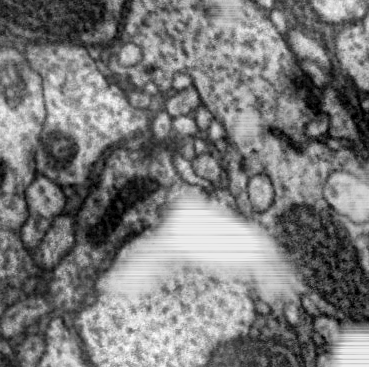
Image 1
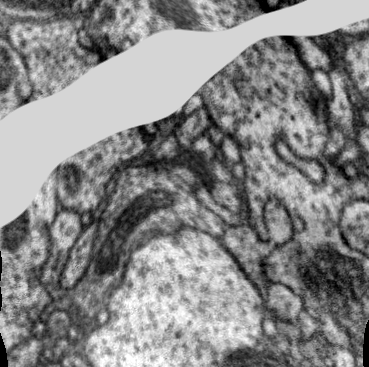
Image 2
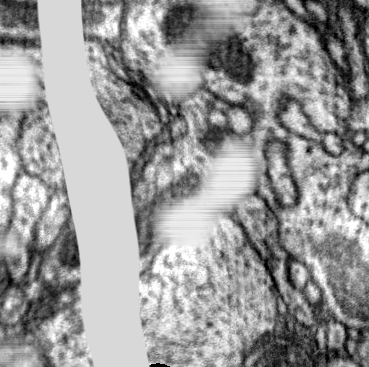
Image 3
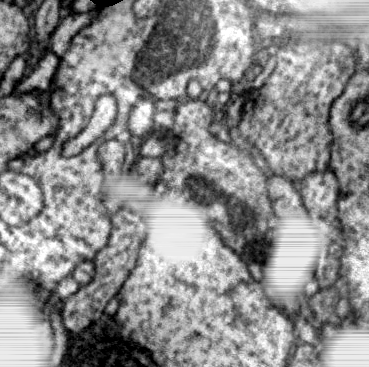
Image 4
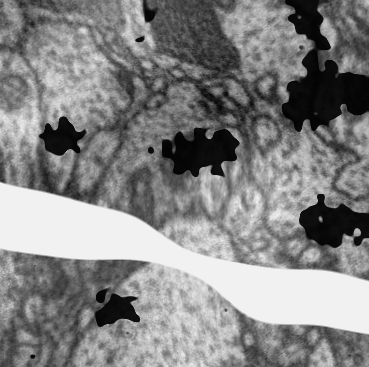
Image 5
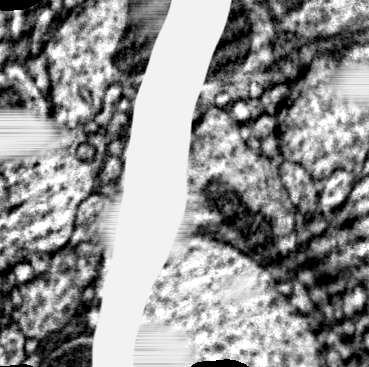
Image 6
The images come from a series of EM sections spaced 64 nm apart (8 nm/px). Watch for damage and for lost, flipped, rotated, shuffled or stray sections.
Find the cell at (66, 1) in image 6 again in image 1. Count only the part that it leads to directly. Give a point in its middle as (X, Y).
(306, 48)

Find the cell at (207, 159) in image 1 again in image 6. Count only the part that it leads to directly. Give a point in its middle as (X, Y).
(112, 168)

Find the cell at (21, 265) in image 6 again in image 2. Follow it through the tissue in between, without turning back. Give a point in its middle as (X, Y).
(309, 325)

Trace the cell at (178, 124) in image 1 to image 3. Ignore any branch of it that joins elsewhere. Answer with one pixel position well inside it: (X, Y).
(219, 121)

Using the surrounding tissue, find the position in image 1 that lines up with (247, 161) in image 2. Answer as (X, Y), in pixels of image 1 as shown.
(233, 136)

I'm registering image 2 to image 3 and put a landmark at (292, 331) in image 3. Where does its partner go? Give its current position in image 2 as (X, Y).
(284, 352)

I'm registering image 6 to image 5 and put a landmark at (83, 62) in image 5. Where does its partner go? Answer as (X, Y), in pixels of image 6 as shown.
(318, 94)

